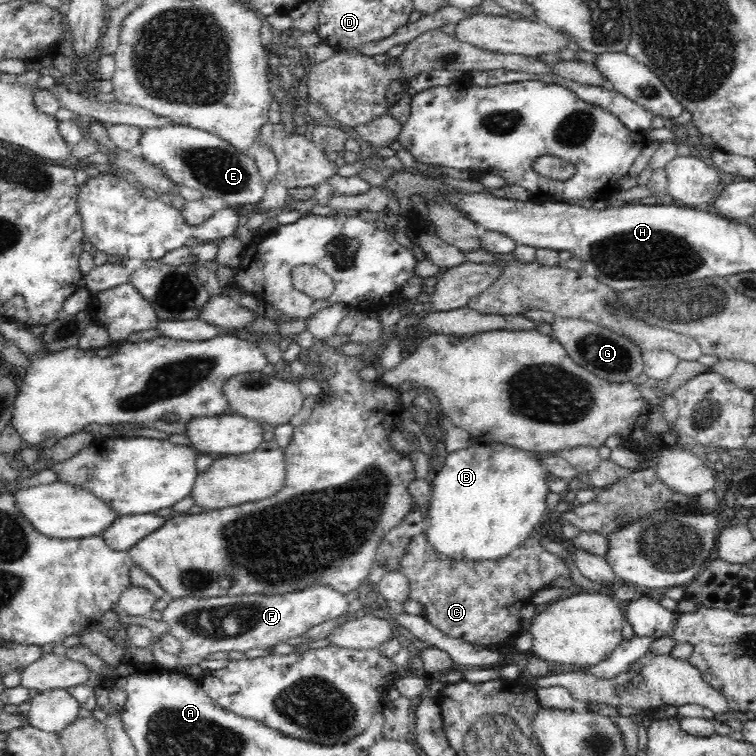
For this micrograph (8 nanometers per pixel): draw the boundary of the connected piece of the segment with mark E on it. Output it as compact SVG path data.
M159 125L154 128L145 128L139 137L137 151L142 157L163 170L169 179L178 185L184 184L188 188L194 188L202 192L203 196L210 198L222 198L229 207L234 205L260 203L266 192L266 181L260 176L254 158L248 157L236 147L231 146L218 135L184 125Z

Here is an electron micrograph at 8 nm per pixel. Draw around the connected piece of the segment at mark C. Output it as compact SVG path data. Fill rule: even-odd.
M426 531L413 536L406 551L398 571L408 577L410 581L409 598L422 604L422 616L442 633L484 647L500 648L502 644L510 644L523 632L520 611L524 605L530 603L534 594L546 588L546 585L554 579L559 576L570 577L569 566L558 556L552 556L536 536L526 538L508 556L498 557L495 560L462 560L461 558L454 560L438 553L430 545Z

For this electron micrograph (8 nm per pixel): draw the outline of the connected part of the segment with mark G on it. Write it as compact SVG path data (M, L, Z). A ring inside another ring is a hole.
M554 317L550 325L553 330L552 336L562 344L568 356L572 357L574 362L591 370L596 376L610 382L634 383L643 373L643 352L632 339L586 320Z

